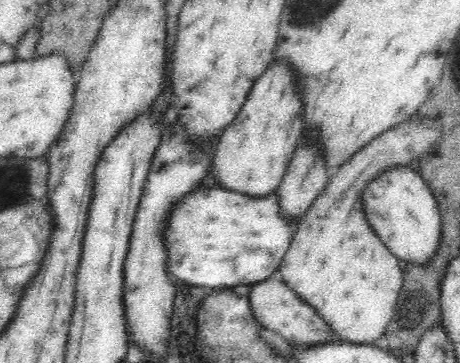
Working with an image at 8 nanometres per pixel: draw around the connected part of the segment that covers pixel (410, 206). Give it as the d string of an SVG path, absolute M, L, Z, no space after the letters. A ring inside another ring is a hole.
M414 165L383 168L383 172L379 172L363 192L359 192L359 199L363 201L363 215L369 227L402 264L425 264L435 256L435 248L439 246L441 215L431 189Z

